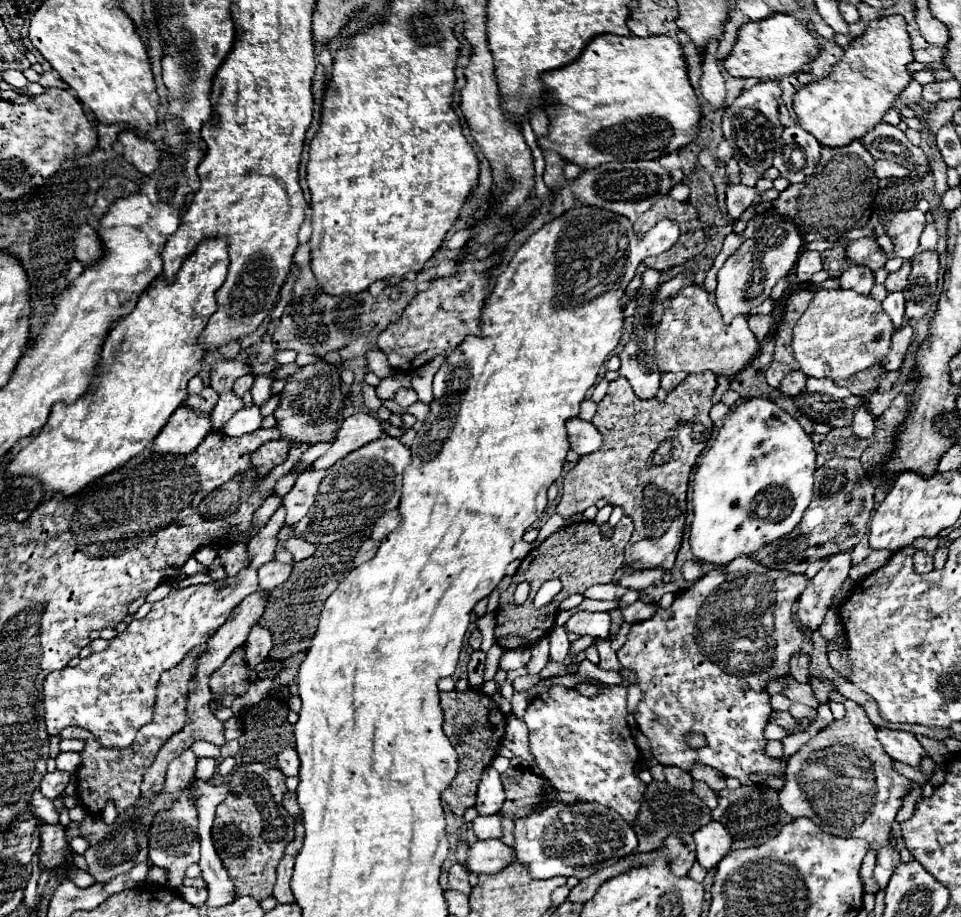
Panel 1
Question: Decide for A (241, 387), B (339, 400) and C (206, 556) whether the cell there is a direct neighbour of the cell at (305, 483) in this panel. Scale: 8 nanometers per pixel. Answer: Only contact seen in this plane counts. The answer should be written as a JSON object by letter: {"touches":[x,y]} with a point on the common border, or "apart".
{"A":"apart","B":"apart","C":"apart"}

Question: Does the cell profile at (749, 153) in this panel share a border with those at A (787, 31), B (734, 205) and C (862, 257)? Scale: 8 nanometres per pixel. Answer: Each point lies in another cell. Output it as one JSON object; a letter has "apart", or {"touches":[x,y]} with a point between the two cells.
{"A":{"touches":[766,81]},"B":{"touches":[747,185]},"C":"apart"}

